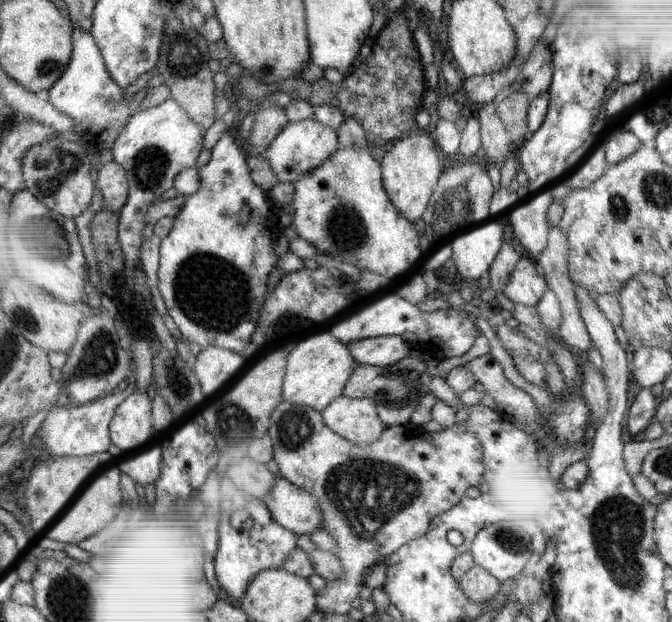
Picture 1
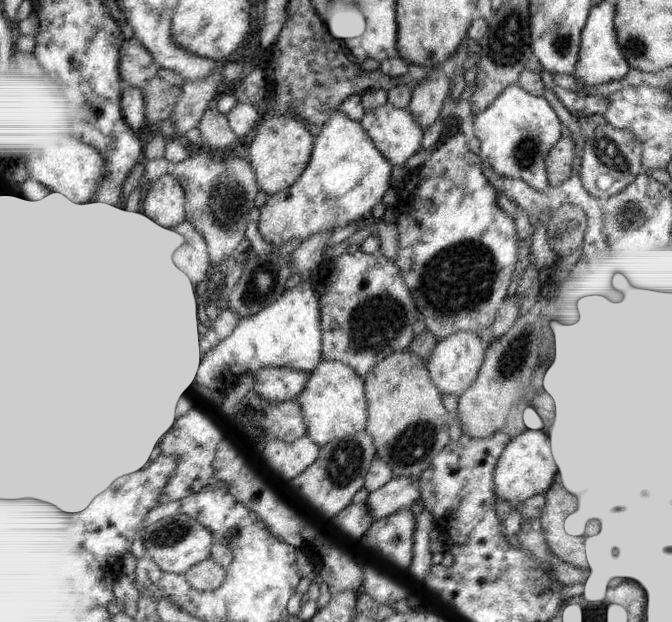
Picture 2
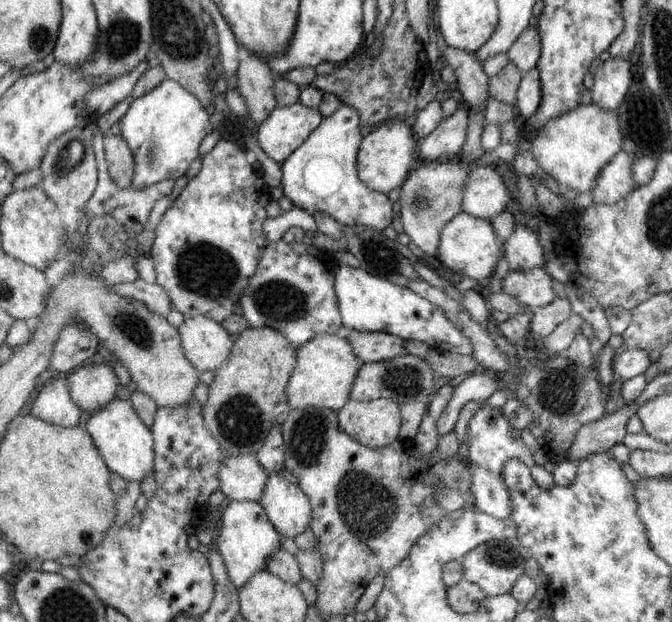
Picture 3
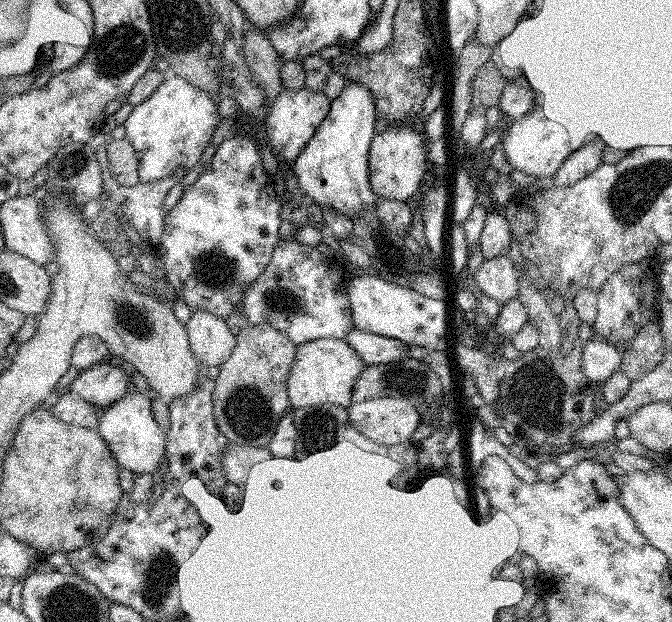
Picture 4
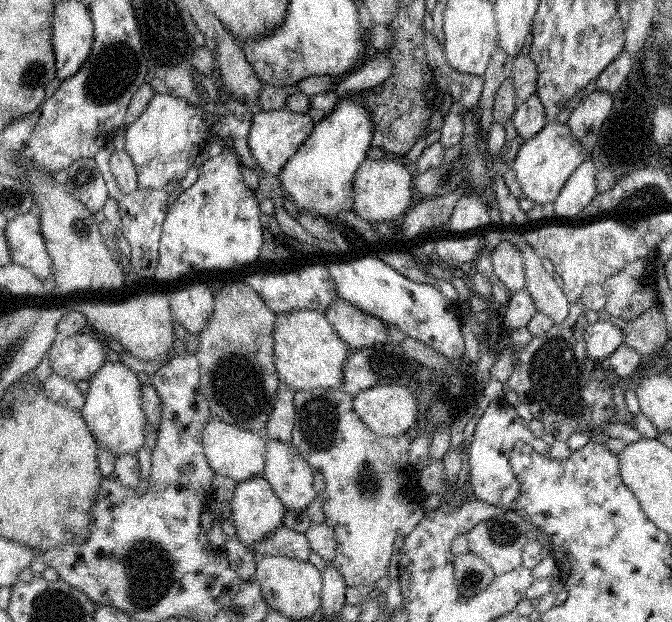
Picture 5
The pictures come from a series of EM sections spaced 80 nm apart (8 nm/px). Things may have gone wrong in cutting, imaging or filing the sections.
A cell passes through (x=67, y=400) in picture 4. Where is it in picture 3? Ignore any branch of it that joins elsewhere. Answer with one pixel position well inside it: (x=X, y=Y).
(x=54, y=405)

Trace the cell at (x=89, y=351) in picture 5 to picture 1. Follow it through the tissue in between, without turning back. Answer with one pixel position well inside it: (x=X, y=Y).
(x=133, y=428)

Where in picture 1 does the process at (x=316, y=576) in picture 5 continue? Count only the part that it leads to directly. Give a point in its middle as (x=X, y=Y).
(x=278, y=599)

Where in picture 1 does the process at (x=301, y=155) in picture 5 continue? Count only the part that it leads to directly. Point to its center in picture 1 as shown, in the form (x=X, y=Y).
(x=346, y=214)

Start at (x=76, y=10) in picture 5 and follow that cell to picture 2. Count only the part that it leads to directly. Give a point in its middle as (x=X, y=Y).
(x=598, y=60)

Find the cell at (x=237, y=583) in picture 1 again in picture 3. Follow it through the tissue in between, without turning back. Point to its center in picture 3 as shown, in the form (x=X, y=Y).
(x=247, y=539)

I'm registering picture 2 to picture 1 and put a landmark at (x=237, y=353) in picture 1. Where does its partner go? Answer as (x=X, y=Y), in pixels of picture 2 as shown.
(x=436, y=345)

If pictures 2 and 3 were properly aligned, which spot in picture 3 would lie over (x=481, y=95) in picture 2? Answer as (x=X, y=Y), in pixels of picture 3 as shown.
(x=204, y=96)

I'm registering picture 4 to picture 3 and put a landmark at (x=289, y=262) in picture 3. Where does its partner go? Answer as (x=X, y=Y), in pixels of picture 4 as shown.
(x=302, y=269)

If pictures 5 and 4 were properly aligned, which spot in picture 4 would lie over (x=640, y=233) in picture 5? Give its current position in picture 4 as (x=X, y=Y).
(x=640, y=235)

